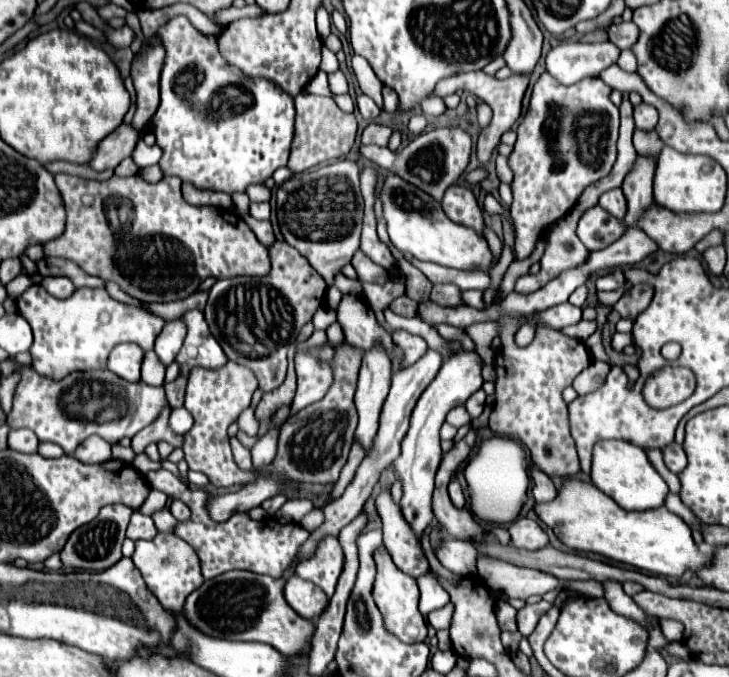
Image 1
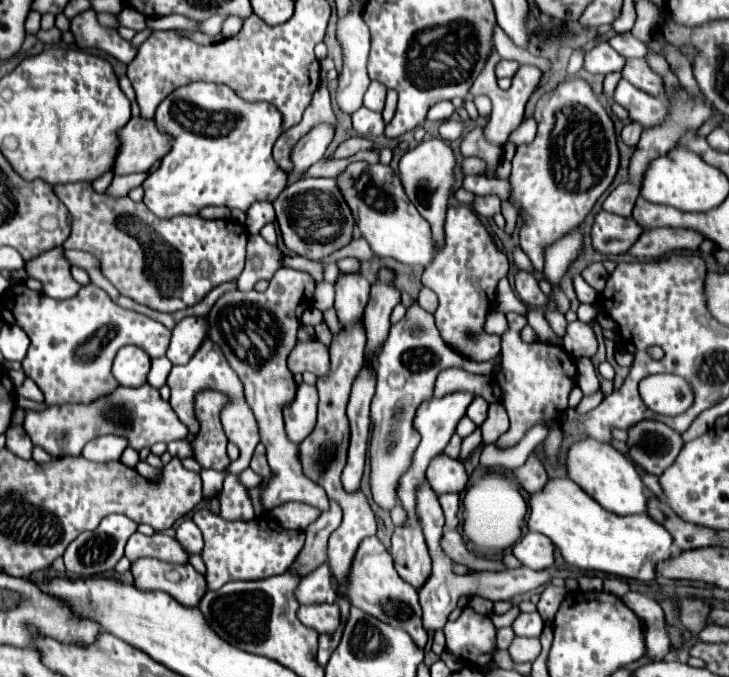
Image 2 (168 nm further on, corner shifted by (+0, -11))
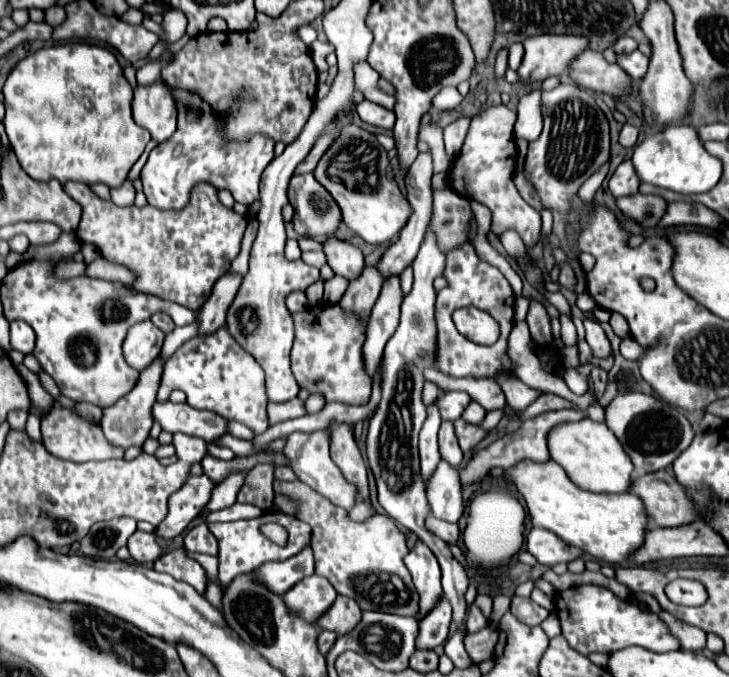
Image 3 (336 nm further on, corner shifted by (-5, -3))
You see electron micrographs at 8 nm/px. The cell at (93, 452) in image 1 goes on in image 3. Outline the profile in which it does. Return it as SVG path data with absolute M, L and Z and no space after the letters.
M157 356L157 360L153 360L147 368L143 368L143 372L139 374L139 380L137 380L135 388L133 388L129 394L125 394L123 398L119 398L113 406L103 408L101 428L103 428L105 438L107 438L111 444L117 444L117 446L121 446L121 448L131 448L131 446L143 448L143 442L147 440L149 430L151 430L151 424L153 424L151 408L153 408L153 404L155 404L157 388L159 388L159 382L161 382L163 364L165 364L163 356Z

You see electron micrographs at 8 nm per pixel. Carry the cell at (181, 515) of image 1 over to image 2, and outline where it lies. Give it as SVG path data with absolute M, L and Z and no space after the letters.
M184 518L184 520L180 522L180 526L176 528L176 540L178 540L186 550L196 552L196 554L200 554L200 548L204 546L202 534L200 534L198 526L196 526L190 518Z

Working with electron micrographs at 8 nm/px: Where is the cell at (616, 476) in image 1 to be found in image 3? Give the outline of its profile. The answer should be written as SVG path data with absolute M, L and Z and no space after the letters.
M583 418L577 422L557 424L549 432L549 454L567 472L573 484L583 490L607 494L619 494L629 490L633 464L629 456L625 456L625 450L615 440L613 432L607 428L605 422L593 422L591 418Z

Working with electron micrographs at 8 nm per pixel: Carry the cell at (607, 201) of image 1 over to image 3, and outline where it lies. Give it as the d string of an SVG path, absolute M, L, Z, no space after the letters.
M625 160L617 166L617 170L613 172L613 176L609 178L609 190L613 192L615 198L621 198L621 196L631 196L639 190L639 176L631 164L631 160Z

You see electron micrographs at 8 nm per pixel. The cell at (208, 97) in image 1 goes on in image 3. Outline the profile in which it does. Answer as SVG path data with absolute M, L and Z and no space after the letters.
M173 90L179 118L175 134L161 142L149 156L143 172L143 192L147 202L161 210L179 210L187 204L189 192L199 182L209 182L219 190L227 188L233 192L235 200L241 204L253 204L259 196L259 180L265 166L273 160L273 146L275 142L267 136L253 136L245 144L223 144L221 132L223 124L209 108L209 104L201 102L199 96L187 94L185 90Z

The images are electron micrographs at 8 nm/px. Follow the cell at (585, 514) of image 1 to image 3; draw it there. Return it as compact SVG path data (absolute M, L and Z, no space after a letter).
M523 460L505 472L505 478L517 488L517 492L527 502L529 518L533 526L551 530L561 540L571 546L583 548L589 556L619 564L629 558L633 550L643 544L647 532L647 518L641 500L631 494L593 494L575 486L565 470L553 462L533 462Z

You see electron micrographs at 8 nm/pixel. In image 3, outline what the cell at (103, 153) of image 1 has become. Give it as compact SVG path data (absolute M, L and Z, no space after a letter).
M157 80L147 86L137 84L133 94L135 122L145 126L155 142L163 142L173 136L177 124L177 108L171 88L163 80Z

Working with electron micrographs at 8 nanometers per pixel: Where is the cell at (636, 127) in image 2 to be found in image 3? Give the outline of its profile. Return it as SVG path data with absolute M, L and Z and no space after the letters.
M625 124L623 130L621 130L621 136L619 136L619 144L629 148L629 146L637 144L637 138L639 138L639 128L635 128L631 124Z

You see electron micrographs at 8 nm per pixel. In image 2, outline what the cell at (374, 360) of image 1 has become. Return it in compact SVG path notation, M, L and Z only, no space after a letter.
M390 270L380 272L380 280L372 284L370 302L364 310L364 328L366 328L366 364L376 370L378 366L378 354L382 350L382 344L386 342L390 334L390 312L400 302L400 292L392 284L394 274Z

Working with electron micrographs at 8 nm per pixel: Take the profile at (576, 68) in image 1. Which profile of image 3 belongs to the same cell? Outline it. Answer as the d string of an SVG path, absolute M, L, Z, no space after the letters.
M623 36L623 38L619 38L619 40L617 40L617 44L613 46L613 50L615 50L617 54L621 54L621 52L629 54L629 52L637 50L637 40L635 40L635 38L631 38L631 36Z

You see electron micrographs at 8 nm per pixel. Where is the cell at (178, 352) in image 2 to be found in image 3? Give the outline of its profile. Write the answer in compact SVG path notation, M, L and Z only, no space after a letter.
M227 272L225 276L221 276L215 282L209 300L201 306L201 310L197 310L199 334L211 334L211 332L215 332L217 328L221 328L225 324L227 308L233 302L241 282L243 282L243 276L233 274L233 272Z

